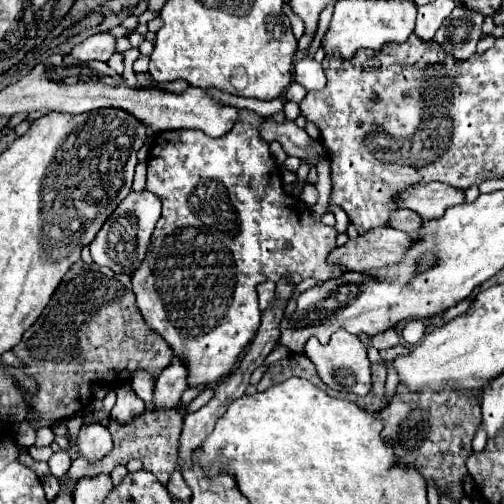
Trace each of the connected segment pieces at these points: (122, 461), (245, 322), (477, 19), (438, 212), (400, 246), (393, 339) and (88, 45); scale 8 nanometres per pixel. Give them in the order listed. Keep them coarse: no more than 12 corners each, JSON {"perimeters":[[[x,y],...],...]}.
{"perimeters":[[[148,413],[110,421],[114,449],[98,463],[76,459],[70,489],[132,459],[166,485],[176,465],[182,417]],[[240,109],[164,131],[132,275],[146,325],[214,387],[256,287],[336,279],[336,229],[284,193]],[[456,7],[434,39],[456,59],[470,57],[484,15]],[[448,183],[408,189],[400,207],[422,219],[440,219],[464,201],[464,191]],[[376,229],[336,247],[330,261],[370,275],[398,265],[414,243],[398,229]],[[394,329],[372,335],[372,347],[388,349],[398,345],[400,337]],[[96,33],[68,55],[78,61],[108,61],[116,39]]]}

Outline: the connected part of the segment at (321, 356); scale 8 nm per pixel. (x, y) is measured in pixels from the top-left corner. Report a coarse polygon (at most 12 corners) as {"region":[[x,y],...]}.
{"region":[[346,329],[322,345],[310,337],[306,357],[334,391],[366,395],[370,361]]}

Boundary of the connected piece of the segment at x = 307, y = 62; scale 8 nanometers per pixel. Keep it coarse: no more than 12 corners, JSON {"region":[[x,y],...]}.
{"region":[[302,57],[294,67],[294,81],[306,91],[326,87],[320,63]]}

